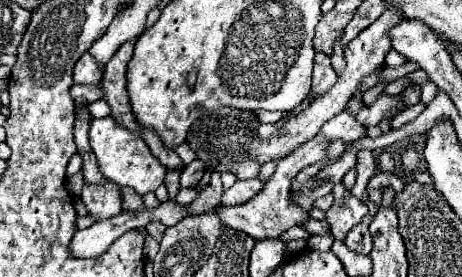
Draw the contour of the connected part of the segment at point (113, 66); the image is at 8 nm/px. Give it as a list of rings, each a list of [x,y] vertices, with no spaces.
[[[131,38],[125,44],[121,44],[115,56],[105,64],[105,76],[101,86],[105,90],[105,100],[113,110],[113,118],[131,132],[139,134],[139,126],[135,124],[135,116],[127,94],[127,64],[133,56],[136,40],[137,38]]]

